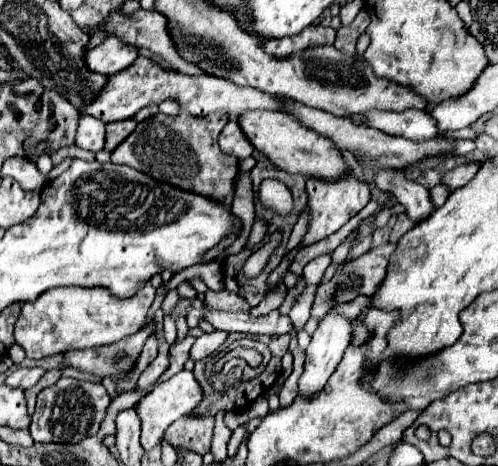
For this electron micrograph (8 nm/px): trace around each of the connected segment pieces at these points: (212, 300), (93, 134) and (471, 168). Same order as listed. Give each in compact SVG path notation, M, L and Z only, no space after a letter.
M208 290L205 293L204 304L208 309L224 310L224 311L247 311L247 301L236 293L228 292L226 290L214 292Z
M80 116L76 130L76 144L84 150L98 152L104 148L104 122L94 116Z
M468 160L468 162L456 166L454 170L450 170L450 172L444 176L442 182L448 184L450 190L456 190L456 188L464 186L470 178L474 178L474 174L478 172L478 168L480 168L480 160Z

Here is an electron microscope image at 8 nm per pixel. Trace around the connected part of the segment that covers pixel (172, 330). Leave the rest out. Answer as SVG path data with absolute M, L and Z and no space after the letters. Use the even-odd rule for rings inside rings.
M169 315L164 316L163 325L164 338L168 342L168 344L172 345L175 342L177 333L175 318Z

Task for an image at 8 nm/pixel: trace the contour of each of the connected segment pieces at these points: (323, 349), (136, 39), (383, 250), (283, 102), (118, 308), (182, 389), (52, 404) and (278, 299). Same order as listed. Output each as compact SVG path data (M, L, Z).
M334 308L320 320L306 350L304 374L298 382L300 396L312 396L322 384L326 384L350 344L350 334L352 320L340 316Z
M136 10L134 14L130 16L122 16L120 12L112 12L108 24L102 24L100 30L106 30L110 36L118 36L120 40L126 40L126 44L134 44L136 48L146 48L150 50L154 56L160 56L166 64L170 64L170 68L174 68L176 72L182 72L182 74L190 74L190 76L200 76L200 74L206 74L200 66L196 64L190 64L188 60L184 60L178 50L174 48L174 42L172 42L172 36L168 32L168 20L166 16L162 16L160 12L148 12L148 10Z
M382 244L374 250L368 250L360 258L352 260L350 264L346 264L338 282L336 300L350 302L358 294L372 296L386 278L388 262L394 250L396 250L396 244Z
M276 96L276 100L280 100L280 106L284 106L284 110L294 116L302 126L306 128L312 128L314 132L326 136L328 140L334 142L336 148L340 150L350 150L356 158L362 158L362 172L366 176L366 182L368 186L376 186L374 184L374 176L380 172L380 170L402 170L404 166L412 164L412 162L418 162L426 156L438 156L438 154L446 154L450 150L454 150L454 140L444 140L444 138L434 138L430 142L422 142L422 144L414 144L406 138L400 138L400 136L390 136L390 134L384 134L380 130L374 130L370 126L354 126L352 120L346 120L342 116L332 116L330 112L322 112L322 110L316 110L316 108L310 108L294 98L286 98L286 96Z
M144 282L130 298L118 298L108 288L54 288L38 300L24 304L16 320L14 338L28 358L48 358L70 348L94 348L122 340L146 324L146 314L154 302L156 290Z
M180 370L178 374L174 374L170 380L160 382L154 386L154 390L150 394L146 394L138 404L136 404L136 412L142 420L142 448L150 450L156 444L160 444L164 430L170 426L170 422L174 422L176 418L182 418L186 414L190 414L202 400L202 388L196 380L196 376L192 374L192 370Z
M60 378L56 384L40 390L36 398L36 410L30 422L30 434L34 442L78 442L94 436L106 416L110 396L102 384L76 378Z
M281 283L270 291L257 307L250 310L251 316L263 316L278 309L285 300L287 287Z

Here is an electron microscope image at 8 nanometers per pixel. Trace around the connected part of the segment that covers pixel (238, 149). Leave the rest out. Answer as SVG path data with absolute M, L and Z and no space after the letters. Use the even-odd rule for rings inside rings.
M230 120L224 130L220 132L220 138L218 138L218 144L222 148L222 152L230 154L230 156L236 156L238 160L242 158L248 158L252 152L254 152L254 146L248 144L248 140L242 136L242 130L238 128L238 124L234 120Z

